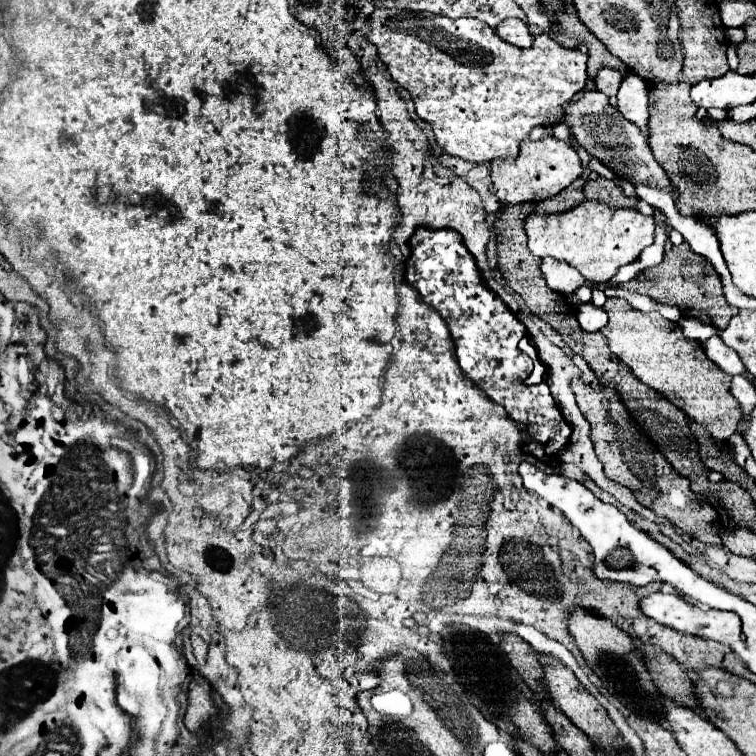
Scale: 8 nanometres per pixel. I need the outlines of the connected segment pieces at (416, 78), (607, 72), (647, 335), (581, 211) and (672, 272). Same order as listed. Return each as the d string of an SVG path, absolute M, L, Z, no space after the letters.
M375 9L371 13L371 17L367 19L367 27L369 27L369 33L365 35L365 39L377 47L377 57L387 65L387 69L391 73L391 79L411 93L411 99L415 103L415 111L417 111L419 119L427 121L433 127L433 133L435 133L435 139L437 139L439 147L449 155L455 155L455 157L461 157L461 159L467 159L467 161L473 161L473 163L487 163L487 161L493 161L493 159L517 157L519 143L531 133L531 129L539 127L539 125L549 127L549 125L559 123L563 119L563 105L569 103L569 99L575 93L579 93L585 87L585 81L587 81L587 71L585 71L587 69L587 53L581 53L579 49L565 49L555 39L551 39L547 33L537 35L529 49L521 49L521 47L515 47L515 45L505 43L503 39L499 39L495 29L491 29L483 21L477 21L477 19L449 19L449 17L441 17L441 15L435 15L435 13L411 11L411 9Z
M603 67L593 81L595 81L595 87L597 87L599 91L607 93L609 97L613 97L613 95L617 93L621 81L623 81L623 73L621 73L621 71L615 71L615 69L611 69L611 67Z
M611 297L603 305L609 323L601 329L607 337L609 349L617 355L645 385L661 393L675 407L679 407L695 423L709 427L713 439L727 441L741 421L741 405L731 395L731 375L723 373L703 351L697 341L685 339L681 327L659 313L641 313L629 307L625 299Z
M585 201L571 211L541 217L529 215L525 221L529 249L537 257L551 255L573 265L587 281L607 283L619 267L633 263L645 247L653 243L655 223L637 209L613 209L605 203Z
M685 241L679 247L673 247L671 251L667 251L665 259L659 265L645 269L637 279L631 279L619 287L627 289L631 293L647 295L665 305L673 305L673 307L681 309L683 313L697 315L701 321L711 323L717 329L725 329L729 325L731 317L735 317L739 313L735 307L731 307L725 301L723 285L721 285L721 279L717 277L717 271L713 269L713 265L709 265L709 261L705 257L693 253L689 243L685 243Z

